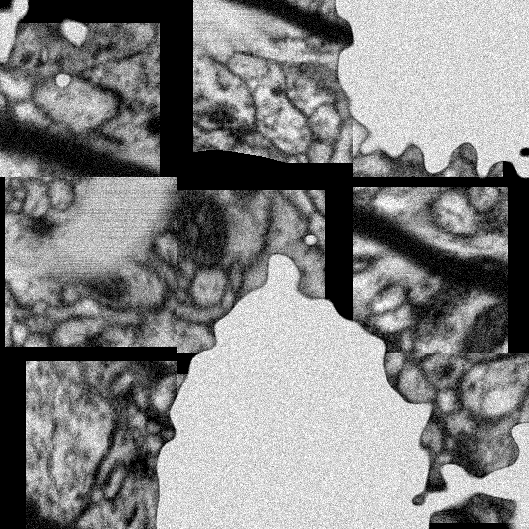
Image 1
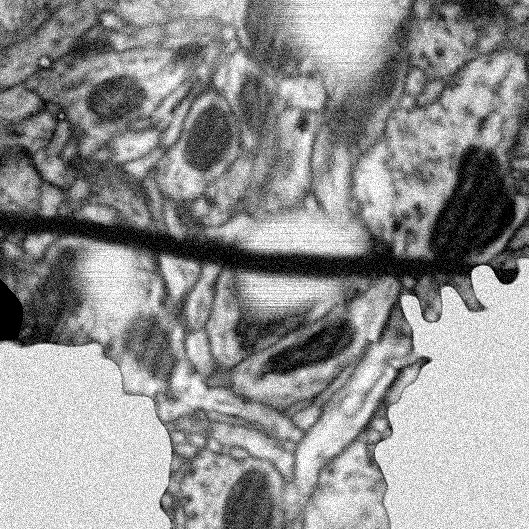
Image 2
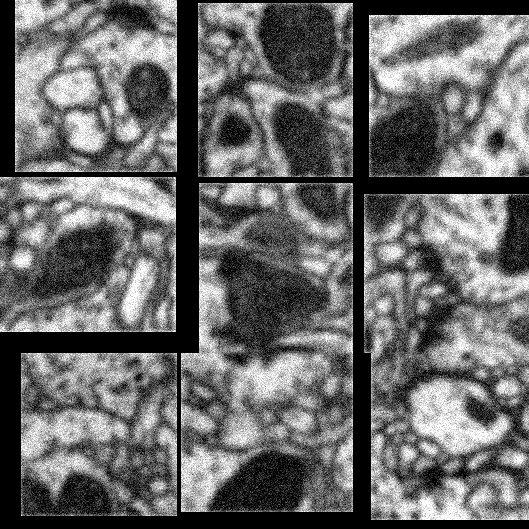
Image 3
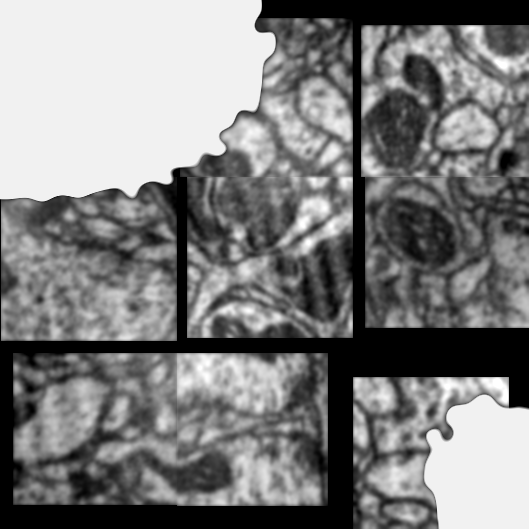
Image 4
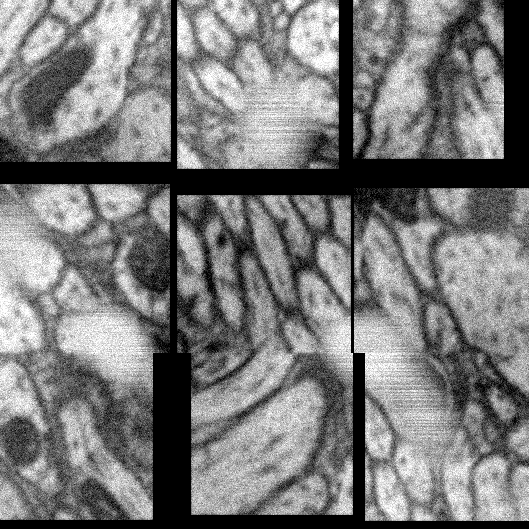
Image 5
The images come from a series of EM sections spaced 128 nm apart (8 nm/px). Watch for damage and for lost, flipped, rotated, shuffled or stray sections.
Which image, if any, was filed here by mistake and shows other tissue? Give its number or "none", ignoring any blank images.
5

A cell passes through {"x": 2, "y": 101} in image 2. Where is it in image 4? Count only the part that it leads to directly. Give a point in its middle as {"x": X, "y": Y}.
{"x": 466, "y": 128}

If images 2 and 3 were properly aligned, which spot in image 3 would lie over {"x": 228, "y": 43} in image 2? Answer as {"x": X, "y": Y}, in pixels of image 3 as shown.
{"x": 244, "y": 61}

